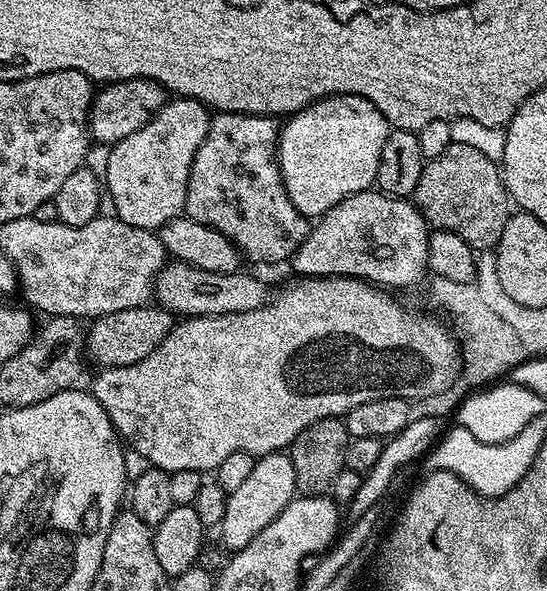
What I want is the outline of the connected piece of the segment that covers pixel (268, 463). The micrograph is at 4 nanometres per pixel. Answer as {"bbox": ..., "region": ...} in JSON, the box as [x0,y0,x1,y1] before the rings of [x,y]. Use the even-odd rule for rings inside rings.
{"bbox":[217,452,296,551],"region":[[[276,452],[256,457],[253,472],[249,472],[237,492],[227,496],[225,516],[217,527],[217,534],[223,537],[228,551],[245,548],[262,530],[269,528],[269,524],[273,524],[273,520],[277,520],[277,516],[281,516],[283,509],[296,497],[295,473],[290,453]]]}

